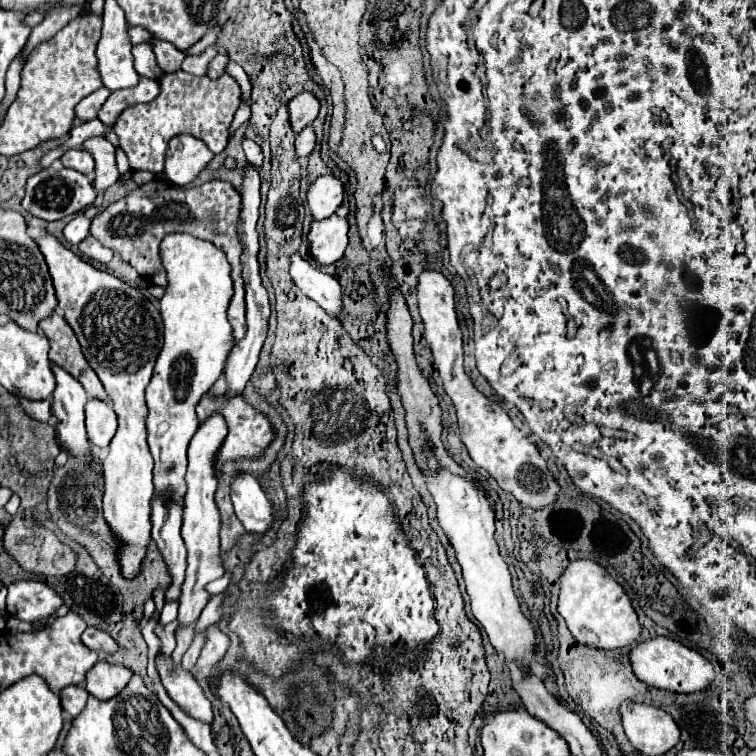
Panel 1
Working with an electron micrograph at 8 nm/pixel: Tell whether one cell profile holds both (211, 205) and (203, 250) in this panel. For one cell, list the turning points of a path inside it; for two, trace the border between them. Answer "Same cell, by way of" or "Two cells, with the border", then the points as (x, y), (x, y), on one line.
Two cells, with the border (166, 236), (168, 233), (184, 232), (198, 236), (200, 239), (207, 239), (226, 254), (226, 259), (231, 267)

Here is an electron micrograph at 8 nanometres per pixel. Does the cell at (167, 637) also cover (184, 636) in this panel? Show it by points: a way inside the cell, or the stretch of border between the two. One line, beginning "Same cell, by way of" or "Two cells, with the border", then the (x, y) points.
Two cells, with the border (170, 657), (177, 645), (176, 632), (178, 630)

